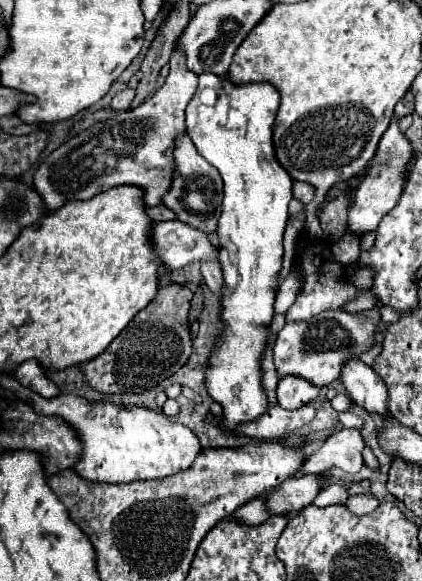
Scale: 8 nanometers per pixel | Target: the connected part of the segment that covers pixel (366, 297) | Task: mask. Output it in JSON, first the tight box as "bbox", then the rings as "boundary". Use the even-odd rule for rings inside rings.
{"bbox":[341,290,377,312],"boundary":[[[363,290],[363,294],[359,294],[353,300],[353,304],[347,302],[341,310],[345,310],[345,312],[361,312],[361,310],[369,310],[369,308],[375,308],[375,306],[377,306],[377,300],[373,300],[373,294]]]}

